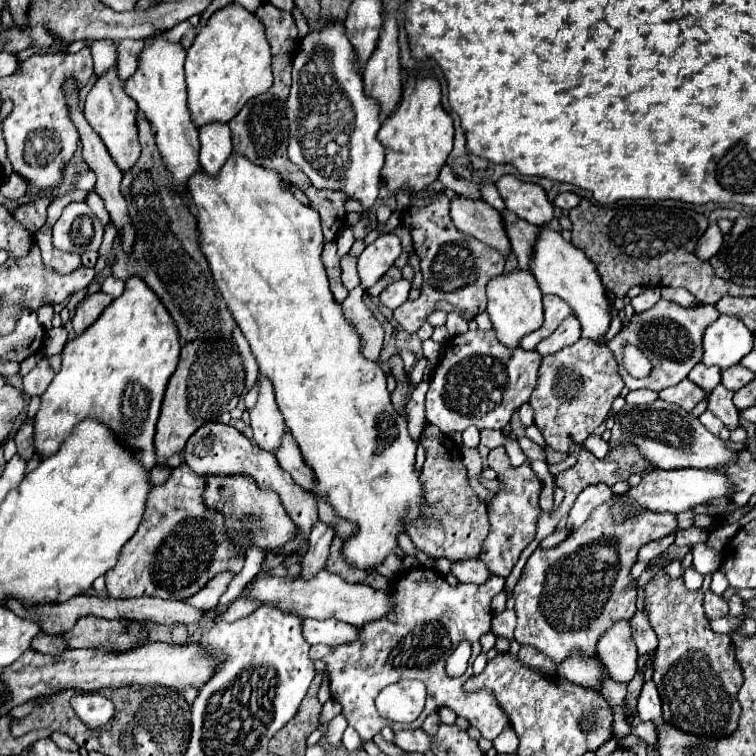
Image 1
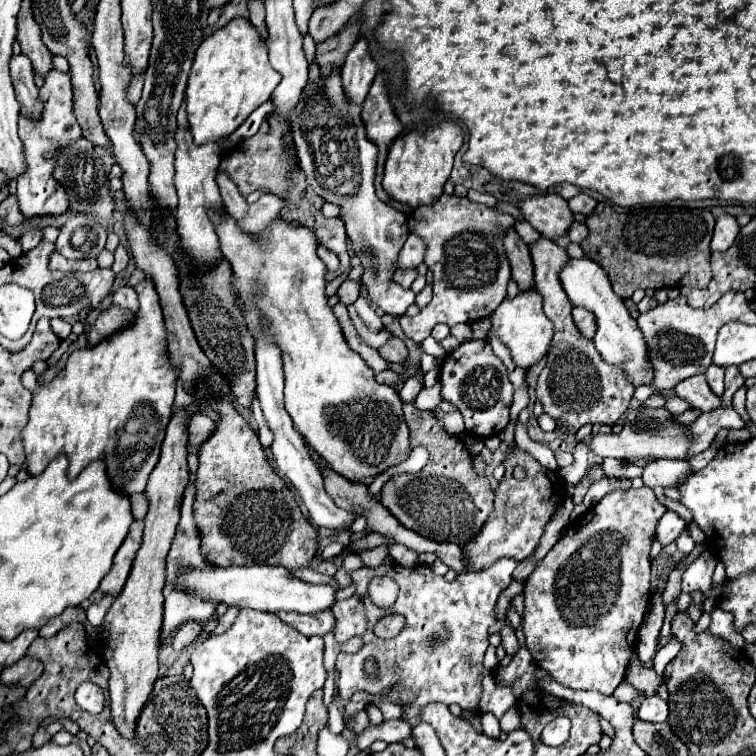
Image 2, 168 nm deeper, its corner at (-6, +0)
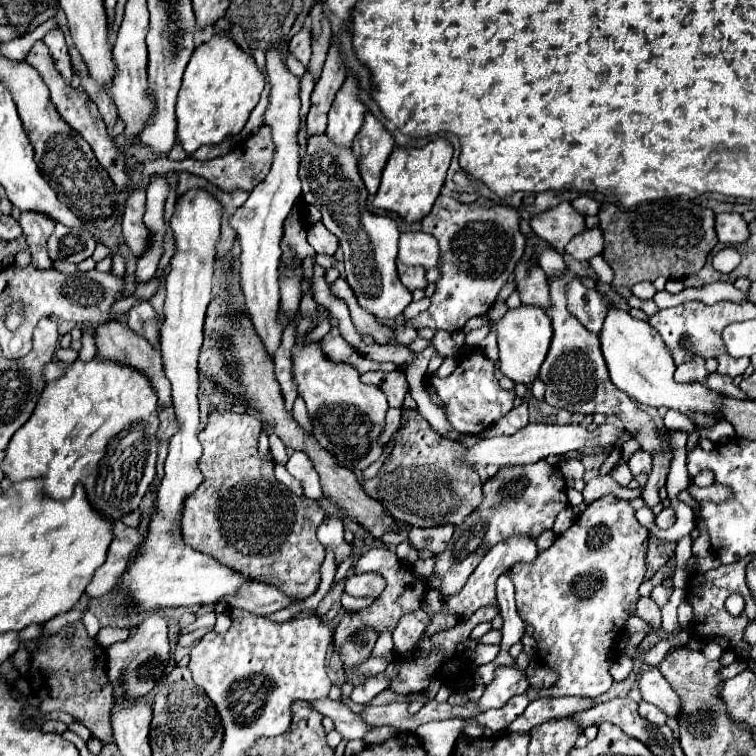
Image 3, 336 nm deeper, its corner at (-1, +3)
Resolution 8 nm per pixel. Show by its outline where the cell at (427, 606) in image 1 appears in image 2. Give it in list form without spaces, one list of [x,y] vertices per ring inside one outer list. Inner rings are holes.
[[[385,558],[377,568],[361,566],[351,572],[357,586],[355,594],[343,602],[335,602],[331,608],[337,626],[335,638],[345,644],[353,636],[363,640],[363,646],[355,654],[339,652],[337,656],[337,692],[341,698],[351,698],[355,692],[369,692],[401,702],[405,708],[403,720],[415,726],[419,724],[419,710],[429,702],[459,704],[463,710],[493,712],[501,718],[517,700],[511,688],[497,686],[493,672],[483,670],[483,654],[489,646],[489,626],[495,624],[495,602],[499,594],[511,584],[511,574],[517,568],[515,558],[499,558],[489,568],[479,572],[459,574],[455,582],[447,582],[443,576],[431,572],[429,566],[399,566],[395,560]],[[375,576],[389,576],[399,584],[399,598],[391,608],[377,608],[369,594],[367,584]],[[389,614],[403,614],[407,624],[403,632],[393,640],[381,640],[373,634],[373,626],[379,618]],[[365,658],[377,658],[377,676],[367,676],[363,670]]]

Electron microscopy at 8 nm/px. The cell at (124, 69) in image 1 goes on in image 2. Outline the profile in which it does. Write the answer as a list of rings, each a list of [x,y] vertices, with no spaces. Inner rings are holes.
[[[143,76],[137,78],[137,80],[133,80],[131,86],[127,88],[127,102],[137,104],[139,98],[141,98],[141,88],[143,88]]]

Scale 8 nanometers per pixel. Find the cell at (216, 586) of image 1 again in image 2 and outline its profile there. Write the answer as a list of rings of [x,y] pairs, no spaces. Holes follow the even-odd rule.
[[[173,590],[165,598],[165,612],[163,612],[163,626],[161,626],[161,642],[167,640],[181,624],[187,620],[207,622],[215,614],[215,604],[199,600],[191,594],[181,594],[179,590]]]

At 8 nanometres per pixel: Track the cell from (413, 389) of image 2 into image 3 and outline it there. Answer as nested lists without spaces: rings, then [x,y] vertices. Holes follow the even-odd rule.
[[[401,408],[388,409],[386,414],[386,427],[382,435],[380,435],[380,443],[382,443],[382,445],[387,445],[390,442],[392,435],[396,432],[401,423],[401,415]]]

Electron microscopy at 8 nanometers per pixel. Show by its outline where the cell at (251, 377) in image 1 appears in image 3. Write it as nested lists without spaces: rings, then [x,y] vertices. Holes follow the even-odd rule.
[[[274,433],[269,435],[270,449],[276,462],[285,465],[289,459],[282,440]]]

